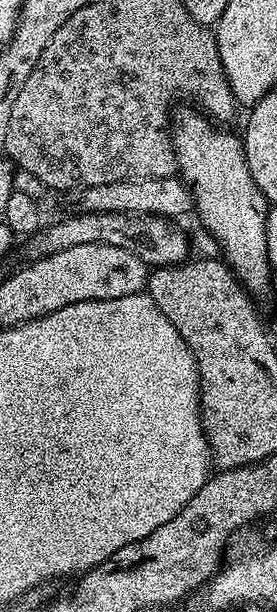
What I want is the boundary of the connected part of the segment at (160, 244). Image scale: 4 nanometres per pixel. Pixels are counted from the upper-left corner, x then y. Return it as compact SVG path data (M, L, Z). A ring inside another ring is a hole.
M81 213L69 215L69 218L50 222L47 228L41 228L26 238L25 259L38 261L51 255L61 254L71 247L85 246L87 243L117 246L135 254L147 267L179 265L188 260L189 241L176 226L176 222L164 217L151 216L149 213Z

